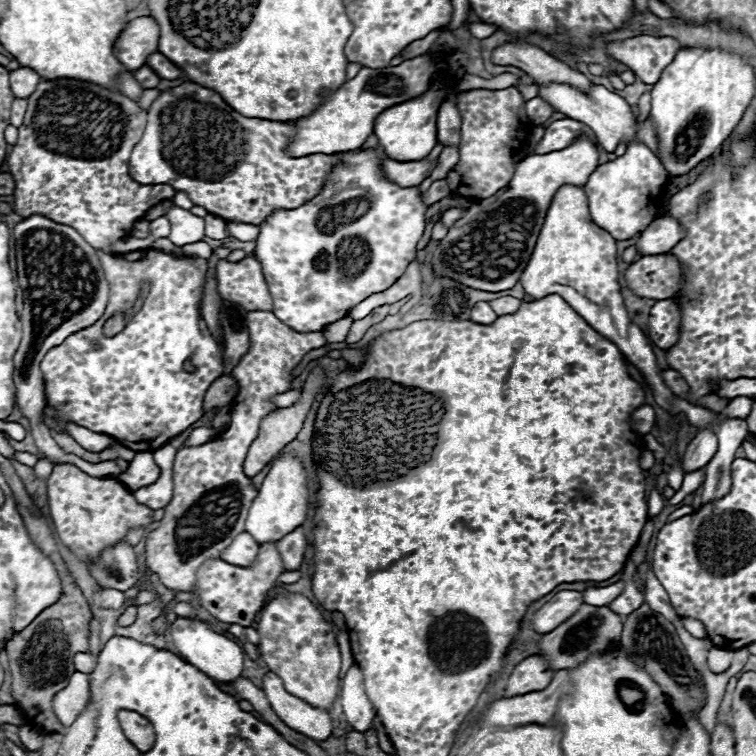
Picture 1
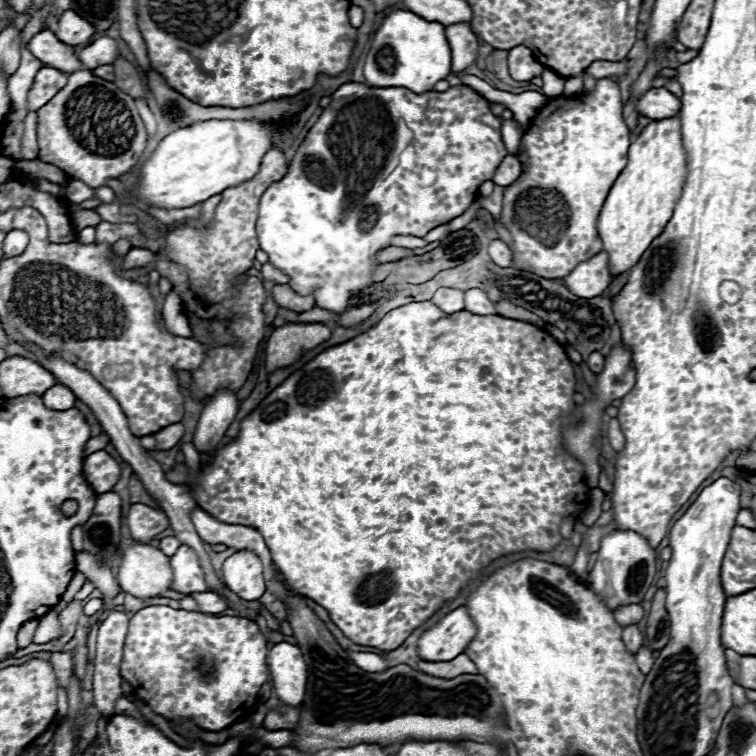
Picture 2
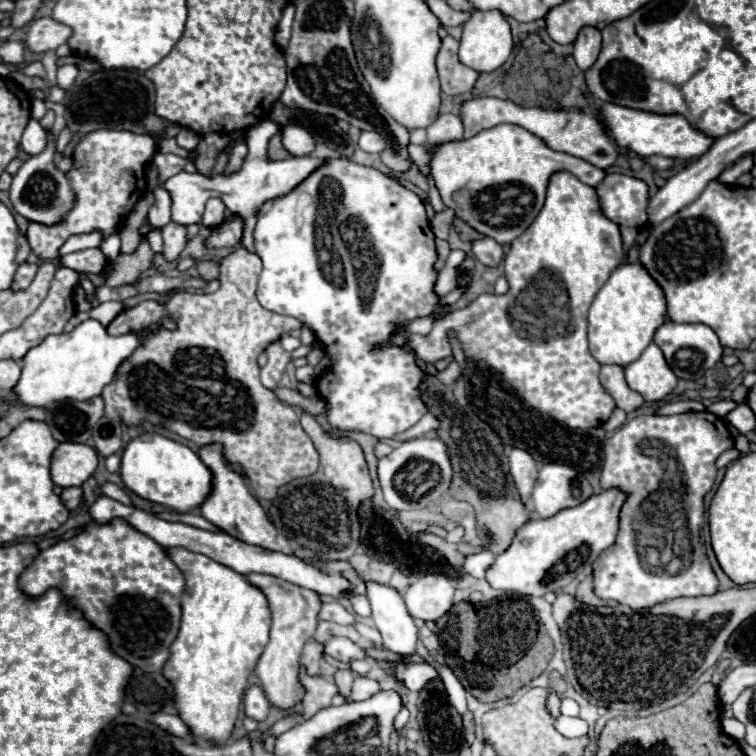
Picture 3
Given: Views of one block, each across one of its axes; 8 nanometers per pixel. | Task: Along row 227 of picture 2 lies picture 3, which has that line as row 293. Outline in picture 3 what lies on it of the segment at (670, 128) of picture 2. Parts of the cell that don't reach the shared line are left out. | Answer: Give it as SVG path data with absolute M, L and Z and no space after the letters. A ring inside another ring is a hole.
M624 262L596 294L588 316L590 352L600 364L628 366L652 342L654 332L666 320L666 296L640 262Z

